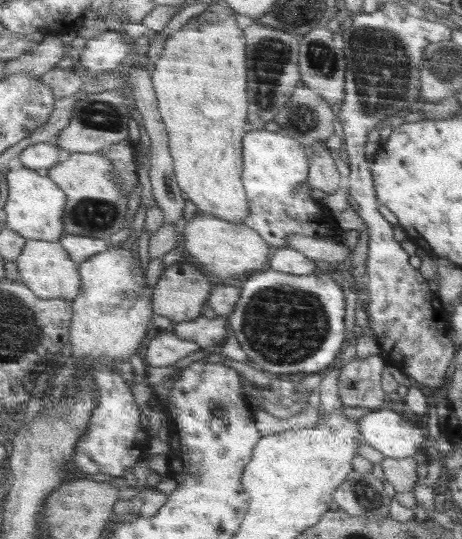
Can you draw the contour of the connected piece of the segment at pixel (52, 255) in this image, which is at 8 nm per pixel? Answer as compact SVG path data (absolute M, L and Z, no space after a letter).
M30 240L17 264L21 274L20 280L32 287L40 298L74 300L84 291L82 265L72 258L60 242Z

